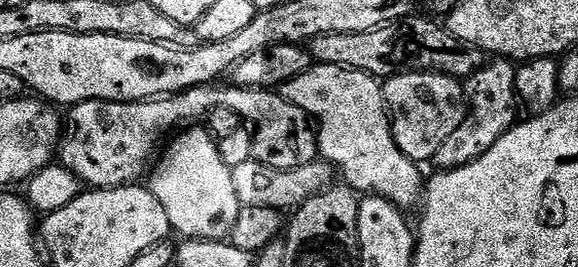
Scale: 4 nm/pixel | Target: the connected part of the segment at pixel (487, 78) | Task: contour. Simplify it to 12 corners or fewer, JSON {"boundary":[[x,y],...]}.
{"boundary":[[513,61],[463,81],[468,113],[431,163],[482,158],[518,120]]}

